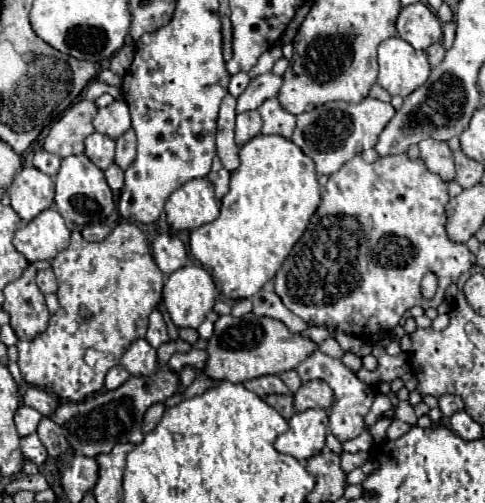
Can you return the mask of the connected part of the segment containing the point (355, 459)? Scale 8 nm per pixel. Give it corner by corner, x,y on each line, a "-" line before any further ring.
357,452
357,454
341,454
341,468
345,472
351,472
355,470
357,466
361,466
365,460
369,458
367,452

